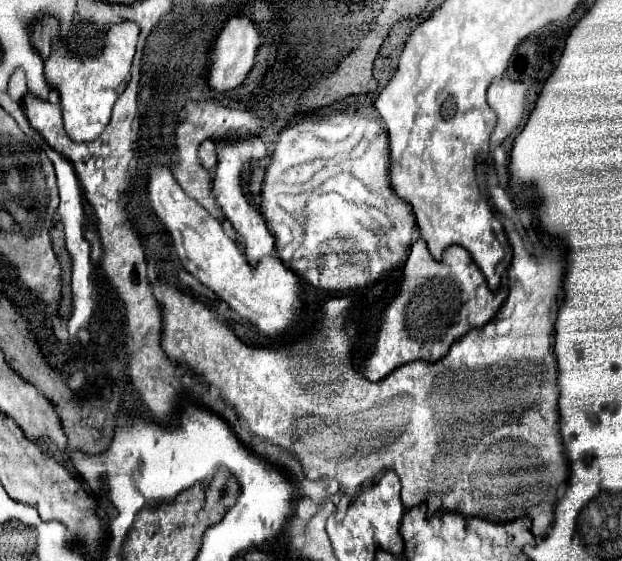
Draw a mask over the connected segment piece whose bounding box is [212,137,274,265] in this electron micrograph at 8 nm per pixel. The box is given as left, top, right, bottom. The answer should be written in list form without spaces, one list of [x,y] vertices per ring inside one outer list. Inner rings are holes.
[[[250,137],[250,139],[238,139],[238,141],[228,141],[218,147],[218,165],[216,165],[216,177],[214,177],[214,197],[218,205],[222,207],[226,219],[232,223],[236,233],[244,241],[246,249],[246,259],[250,265],[256,265],[258,259],[272,255],[274,253],[274,235],[266,227],[266,221],[260,211],[256,211],[248,199],[242,193],[242,169],[246,165],[258,163],[258,161],[268,161],[268,151],[264,151],[264,139],[262,137]]]

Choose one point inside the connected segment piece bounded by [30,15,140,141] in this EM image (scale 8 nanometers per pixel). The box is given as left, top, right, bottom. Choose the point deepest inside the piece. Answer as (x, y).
(88, 88)

